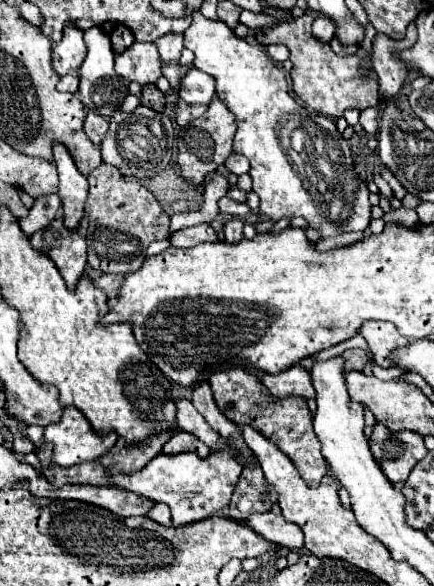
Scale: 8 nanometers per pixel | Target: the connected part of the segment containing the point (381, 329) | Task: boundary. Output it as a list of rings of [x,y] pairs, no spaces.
[[[367,320],[359,334],[369,342],[369,348],[373,352],[373,358],[379,366],[387,368],[391,366],[389,362],[389,352],[397,346],[403,346],[403,344],[409,344],[409,340],[405,340],[397,326],[391,324],[391,322],[375,322],[375,320]]]

